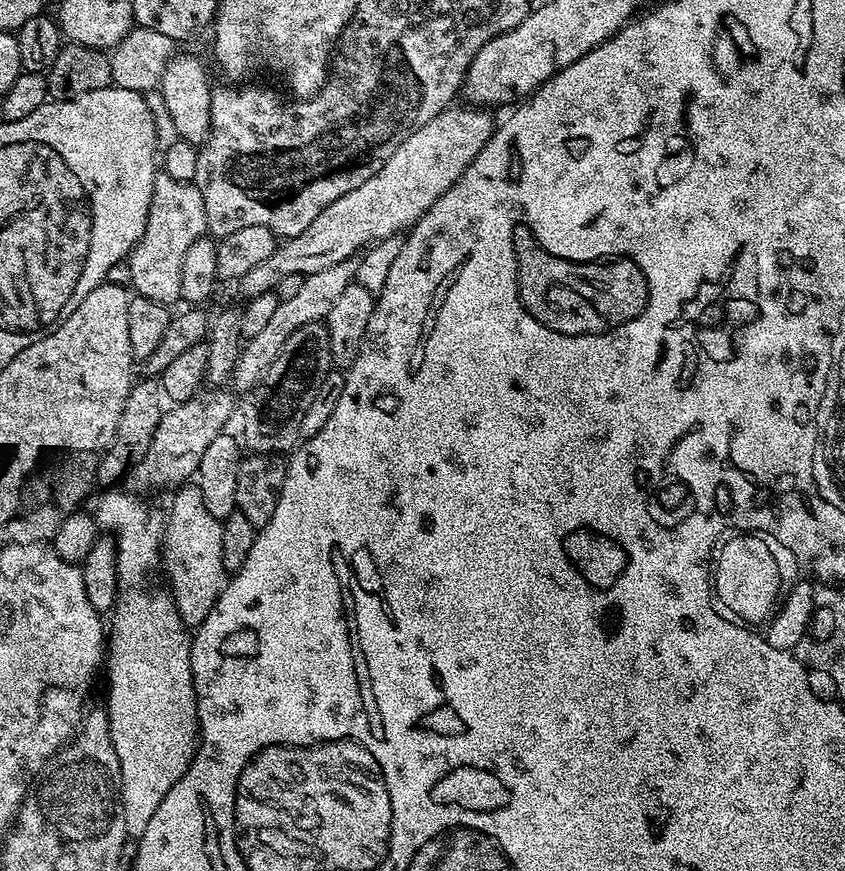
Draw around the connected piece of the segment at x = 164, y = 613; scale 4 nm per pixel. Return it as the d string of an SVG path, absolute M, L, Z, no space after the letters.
M104 490L100 496L100 501L94 509L94 517L96 525L105 533L114 534L117 548L117 572L119 588L119 596L116 600L115 609L111 613L110 619L110 635L106 640L106 672L108 668L108 701L106 707L108 709L108 721L110 722L110 738L114 742L114 754L118 754L118 766L120 767L120 801L122 802L122 818L126 818L126 830L129 837L139 838L146 830L147 823L150 818L154 818L154 810L158 810L158 806L162 802L162 798L166 798L166 794L170 794L170 790L174 786L174 782L178 782L178 778L182 778L182 774L186 774L186 770L190 766L192 757L196 755L198 747L198 733L200 723L198 722L198 714L196 713L196 687L194 686L194 678L192 677L192 636L188 625L182 622L182 618L178 614L176 604L172 601L172 594L168 591L163 583L156 581L156 572L162 568L162 549L164 547L164 525L166 516L163 511L159 512L156 508L151 508L147 504L143 495L130 492L127 490Z

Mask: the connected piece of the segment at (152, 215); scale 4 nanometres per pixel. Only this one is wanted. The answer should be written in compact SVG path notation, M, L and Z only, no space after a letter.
M163 170L157 171L154 194L146 218L146 230L126 257L132 279L131 291L137 296L154 298L154 302L175 305L174 302L180 300L182 261L186 250L190 250L194 241L207 232L206 206L195 183L172 178Z

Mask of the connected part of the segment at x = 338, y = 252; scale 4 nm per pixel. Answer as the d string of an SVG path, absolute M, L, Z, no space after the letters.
M480 106L456 107L443 108L426 122L426 126L414 130L414 134L386 158L382 170L378 170L374 178L366 178L362 186L350 190L350 194L342 194L338 202L330 202L302 234L277 243L274 254L270 254L266 262L254 266L254 270L247 271L238 282L244 298L275 290L278 282L290 274L306 277L337 265L343 259L363 253L380 240L411 229L417 220L421 220L436 199L458 182L494 131L494 120L492 124L492 116L488 113L491 111Z

